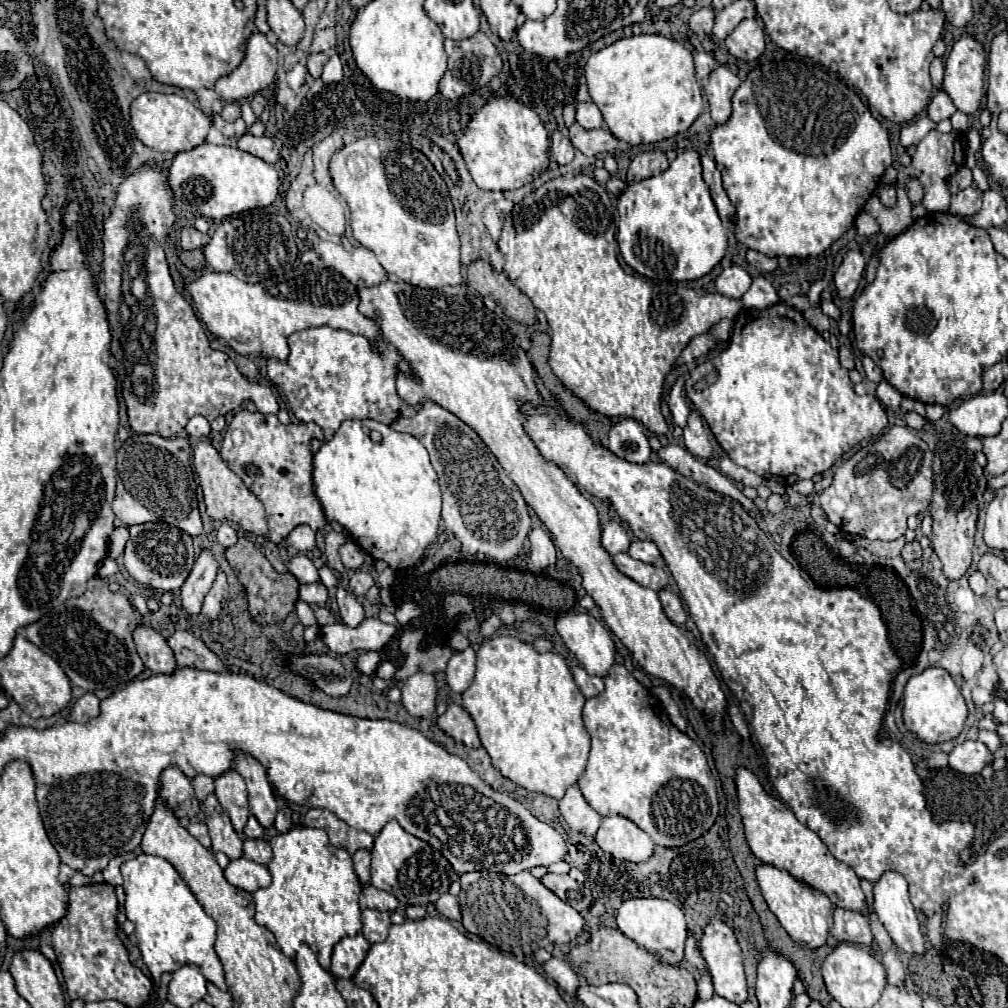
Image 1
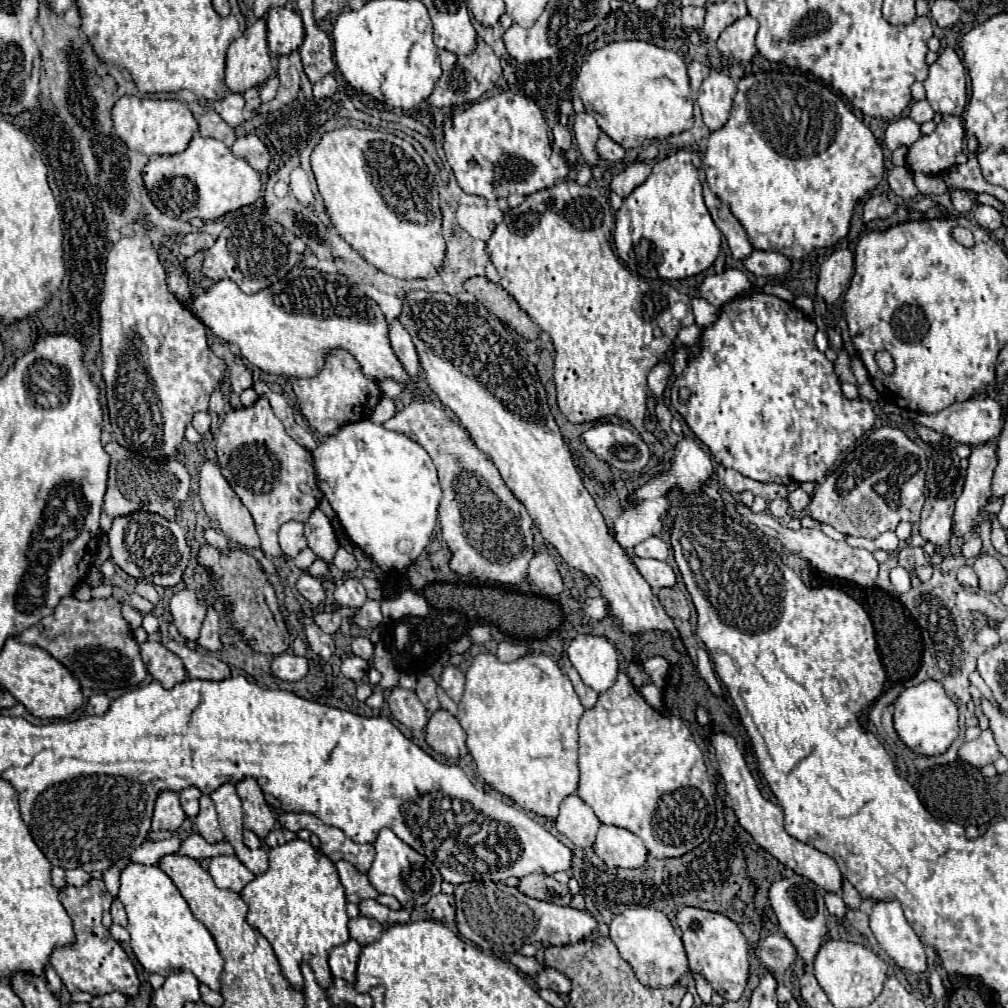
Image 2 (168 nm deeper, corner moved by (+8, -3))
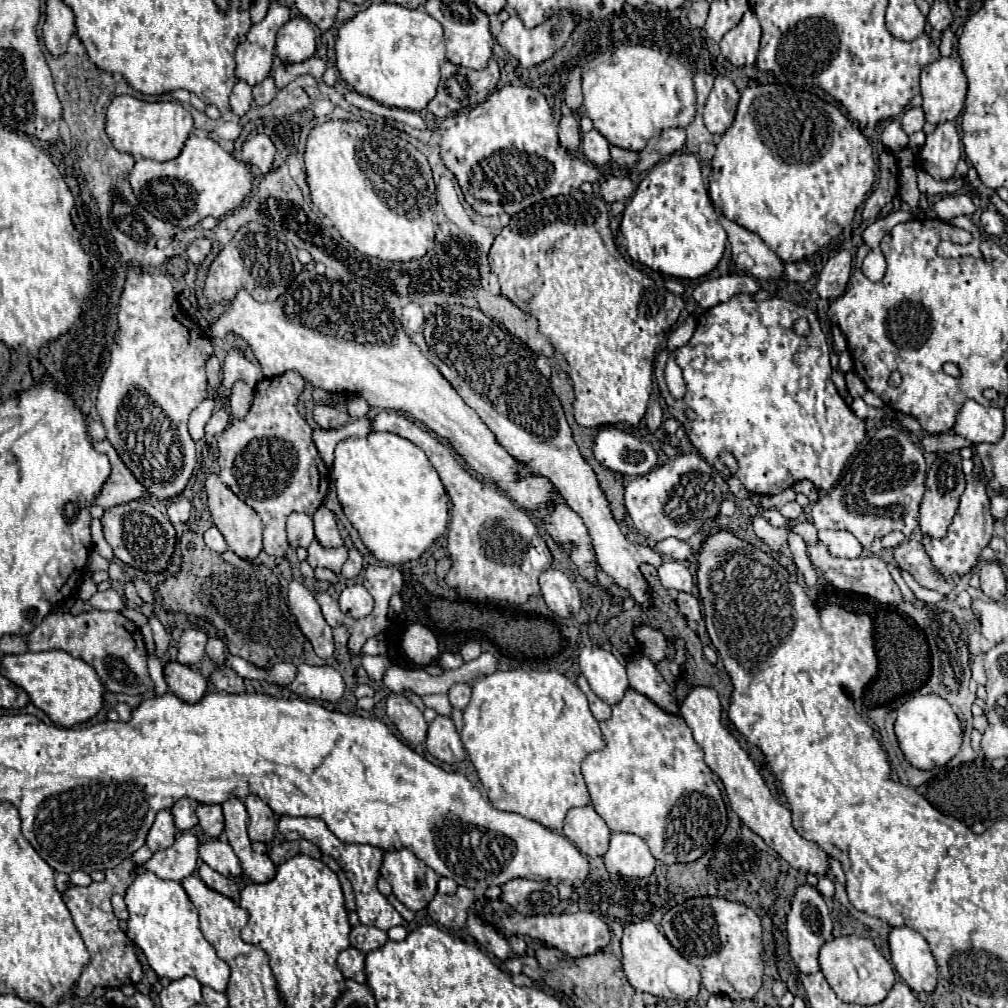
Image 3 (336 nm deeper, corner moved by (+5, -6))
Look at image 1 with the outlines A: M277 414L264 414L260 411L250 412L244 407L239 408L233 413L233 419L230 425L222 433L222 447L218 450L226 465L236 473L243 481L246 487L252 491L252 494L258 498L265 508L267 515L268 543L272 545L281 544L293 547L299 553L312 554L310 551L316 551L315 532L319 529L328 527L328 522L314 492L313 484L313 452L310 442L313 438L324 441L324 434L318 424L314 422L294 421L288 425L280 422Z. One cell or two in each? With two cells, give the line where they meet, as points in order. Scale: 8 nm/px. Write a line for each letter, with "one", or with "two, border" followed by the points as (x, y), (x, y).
A: two, border (314, 532), (306, 523), (298, 524), (284, 539), (284, 544)

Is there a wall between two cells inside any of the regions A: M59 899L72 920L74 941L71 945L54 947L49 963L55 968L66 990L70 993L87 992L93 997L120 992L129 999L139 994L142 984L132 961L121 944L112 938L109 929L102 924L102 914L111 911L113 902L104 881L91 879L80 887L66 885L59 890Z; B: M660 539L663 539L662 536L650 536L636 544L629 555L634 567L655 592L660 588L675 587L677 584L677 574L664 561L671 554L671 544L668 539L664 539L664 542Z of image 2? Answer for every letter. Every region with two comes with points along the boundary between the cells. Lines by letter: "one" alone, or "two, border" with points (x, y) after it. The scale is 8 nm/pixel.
A: one
B: two, border (630, 554), (647, 558), (663, 561)

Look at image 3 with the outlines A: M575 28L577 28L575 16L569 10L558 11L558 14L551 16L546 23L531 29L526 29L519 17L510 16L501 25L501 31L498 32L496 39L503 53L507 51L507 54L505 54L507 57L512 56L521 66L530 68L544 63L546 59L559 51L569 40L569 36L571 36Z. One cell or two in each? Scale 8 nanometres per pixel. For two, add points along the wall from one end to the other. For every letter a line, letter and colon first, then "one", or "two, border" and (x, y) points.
A: one

